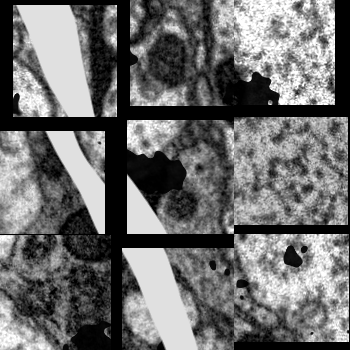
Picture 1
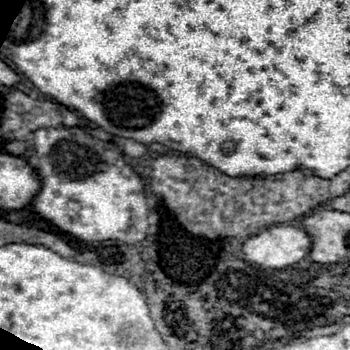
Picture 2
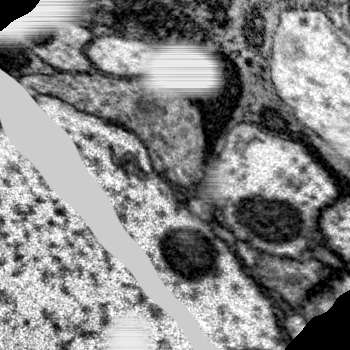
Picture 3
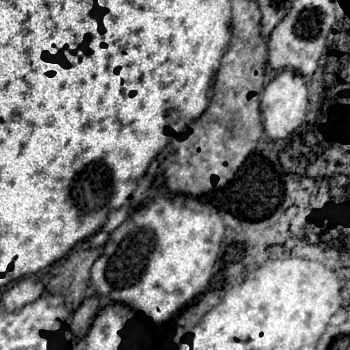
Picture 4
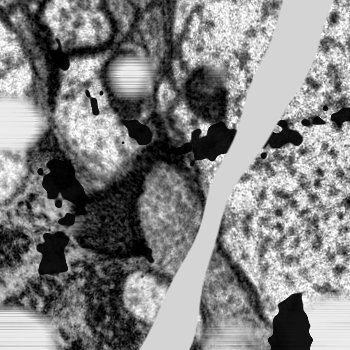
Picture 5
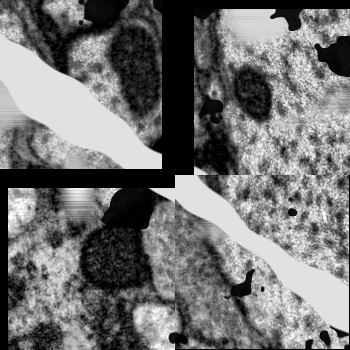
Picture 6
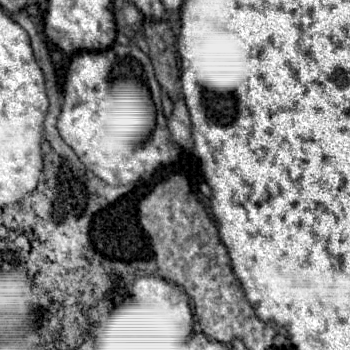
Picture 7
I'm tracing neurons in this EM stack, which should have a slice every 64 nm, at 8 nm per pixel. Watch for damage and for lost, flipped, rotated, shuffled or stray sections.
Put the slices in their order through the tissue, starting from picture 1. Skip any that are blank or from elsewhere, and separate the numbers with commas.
1, 2, 3, 4, 5, 6, 7

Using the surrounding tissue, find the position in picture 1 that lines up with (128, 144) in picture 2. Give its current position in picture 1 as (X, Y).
(208, 101)

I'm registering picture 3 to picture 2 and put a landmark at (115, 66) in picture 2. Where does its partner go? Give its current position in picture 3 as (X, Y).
(186, 295)

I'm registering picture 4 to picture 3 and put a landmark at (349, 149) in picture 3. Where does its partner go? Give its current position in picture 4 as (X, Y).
(201, 334)

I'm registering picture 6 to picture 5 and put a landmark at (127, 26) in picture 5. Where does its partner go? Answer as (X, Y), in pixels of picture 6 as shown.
(135, 1)

